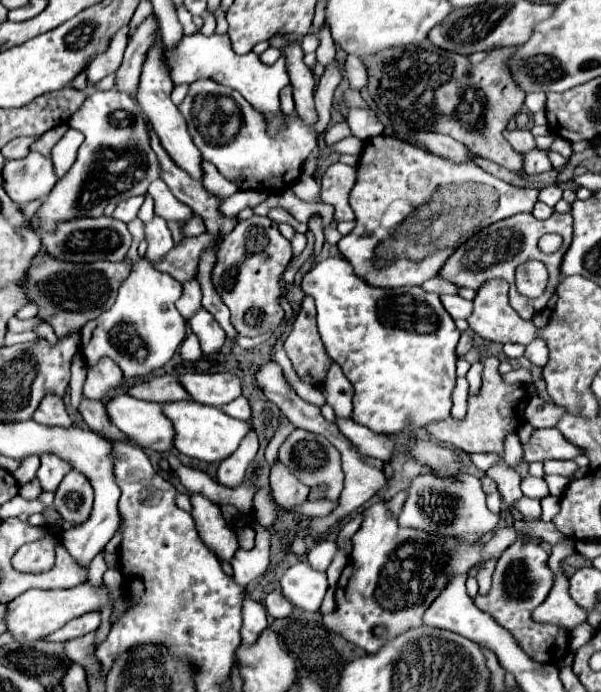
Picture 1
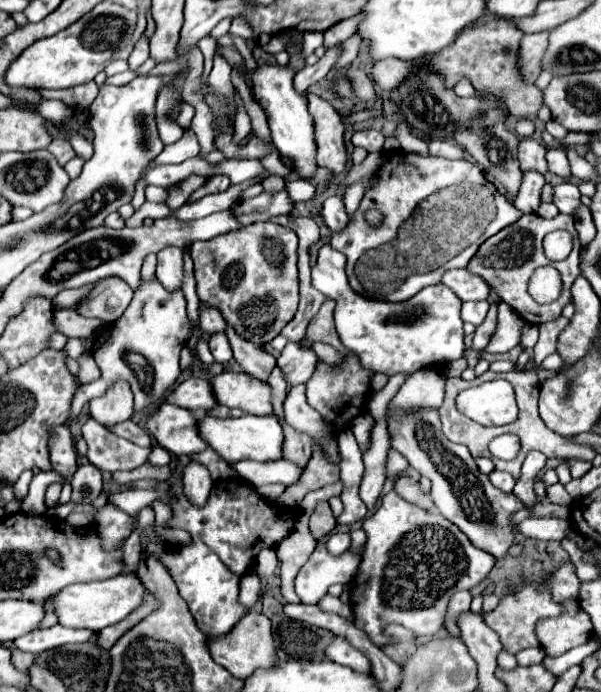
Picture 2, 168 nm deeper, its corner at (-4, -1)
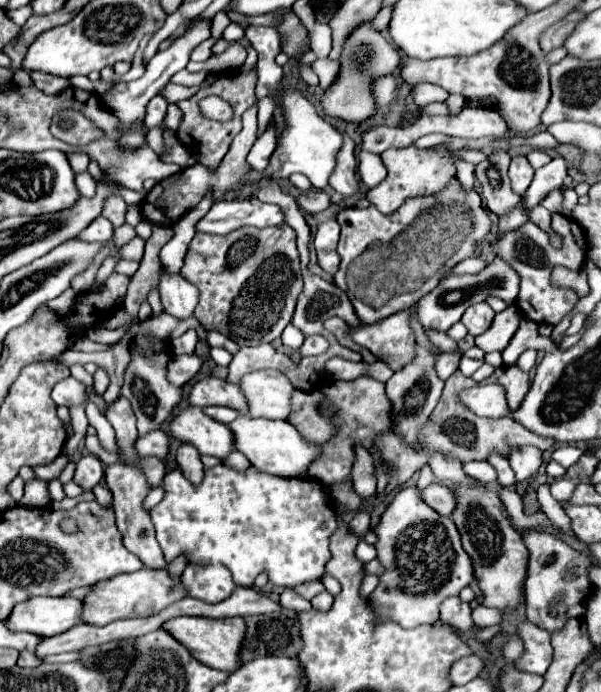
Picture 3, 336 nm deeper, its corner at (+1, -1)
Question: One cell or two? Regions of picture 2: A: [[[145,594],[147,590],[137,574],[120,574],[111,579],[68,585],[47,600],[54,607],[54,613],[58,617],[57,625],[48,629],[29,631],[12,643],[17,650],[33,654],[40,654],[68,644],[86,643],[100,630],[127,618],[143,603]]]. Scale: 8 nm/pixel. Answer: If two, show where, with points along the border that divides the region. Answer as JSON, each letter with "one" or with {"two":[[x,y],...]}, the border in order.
{"A":{"two":[[57,624],[71,628],[83,627],[91,629],[95,633]]}}

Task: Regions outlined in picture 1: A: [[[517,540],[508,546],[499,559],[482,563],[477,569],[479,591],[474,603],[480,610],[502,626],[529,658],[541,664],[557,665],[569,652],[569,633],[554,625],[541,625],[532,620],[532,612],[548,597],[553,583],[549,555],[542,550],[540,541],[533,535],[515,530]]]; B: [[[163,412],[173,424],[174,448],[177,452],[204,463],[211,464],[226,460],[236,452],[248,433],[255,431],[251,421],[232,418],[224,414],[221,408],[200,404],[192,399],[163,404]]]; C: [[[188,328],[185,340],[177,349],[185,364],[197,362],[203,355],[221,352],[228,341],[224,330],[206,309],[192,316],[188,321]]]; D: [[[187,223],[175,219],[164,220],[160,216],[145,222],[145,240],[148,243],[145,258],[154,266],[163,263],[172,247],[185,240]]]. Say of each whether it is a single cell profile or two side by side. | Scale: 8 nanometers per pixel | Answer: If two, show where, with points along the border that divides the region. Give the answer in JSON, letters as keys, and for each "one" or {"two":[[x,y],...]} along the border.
{"A":{"two":[[497,559],[494,563],[491,586],[488,593],[477,595]]},"B":"one","C":{"two":[[189,331],[198,338],[201,351],[204,354]]},"D":{"two":[[167,220],[167,228],[174,244]]}}

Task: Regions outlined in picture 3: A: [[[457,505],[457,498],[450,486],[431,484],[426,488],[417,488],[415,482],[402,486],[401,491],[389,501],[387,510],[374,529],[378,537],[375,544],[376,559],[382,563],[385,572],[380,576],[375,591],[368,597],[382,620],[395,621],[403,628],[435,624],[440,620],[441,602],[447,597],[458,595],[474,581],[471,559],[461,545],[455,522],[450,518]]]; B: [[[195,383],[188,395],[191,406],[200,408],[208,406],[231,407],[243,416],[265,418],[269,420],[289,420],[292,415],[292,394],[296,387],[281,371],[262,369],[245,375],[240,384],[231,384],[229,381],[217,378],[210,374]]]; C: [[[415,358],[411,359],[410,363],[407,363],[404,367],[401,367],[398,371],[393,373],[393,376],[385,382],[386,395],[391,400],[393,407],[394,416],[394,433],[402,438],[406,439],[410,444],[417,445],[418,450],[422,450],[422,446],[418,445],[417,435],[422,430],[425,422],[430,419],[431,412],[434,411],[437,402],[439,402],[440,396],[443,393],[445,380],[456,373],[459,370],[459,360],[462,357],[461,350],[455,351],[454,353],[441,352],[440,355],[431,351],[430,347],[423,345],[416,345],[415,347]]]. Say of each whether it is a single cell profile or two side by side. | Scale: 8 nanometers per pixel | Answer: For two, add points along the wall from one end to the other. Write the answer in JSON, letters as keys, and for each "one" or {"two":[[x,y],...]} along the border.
{"A":{"two":[[420,488],[419,494],[421,498],[441,515],[446,515],[449,518]]},"B":{"two":[[239,384],[238,386],[246,399],[249,415]]},"C":{"two":[[438,355],[434,369],[435,373],[444,381]]}}

